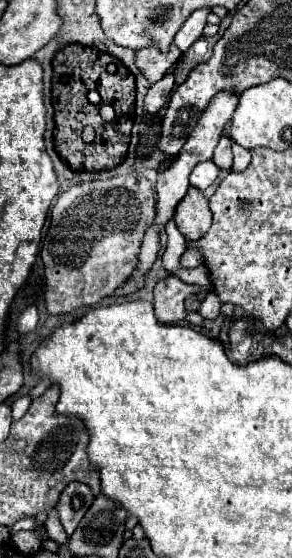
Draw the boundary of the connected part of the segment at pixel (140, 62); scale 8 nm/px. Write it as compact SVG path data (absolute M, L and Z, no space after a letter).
M149 46L149 48L137 50L135 54L137 54L137 66L153 84L159 78L163 78L163 74L173 66L173 62L179 60L181 50L177 46L171 46L169 52L159 52L155 46Z

